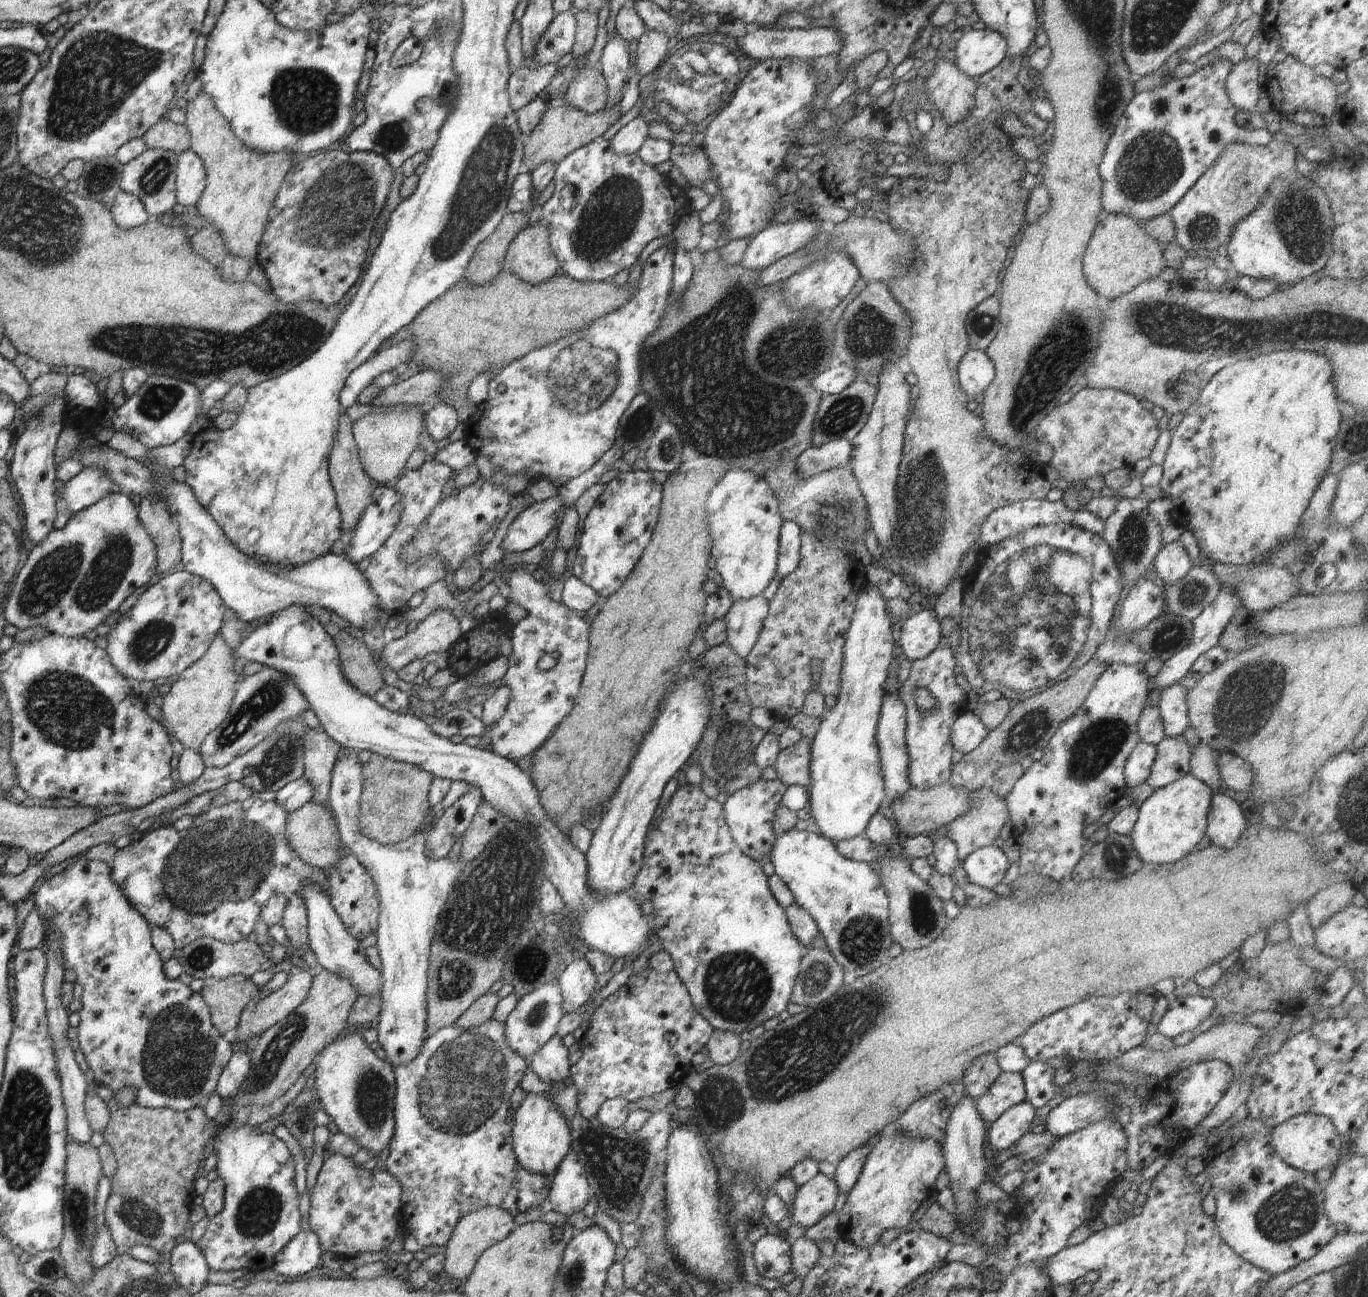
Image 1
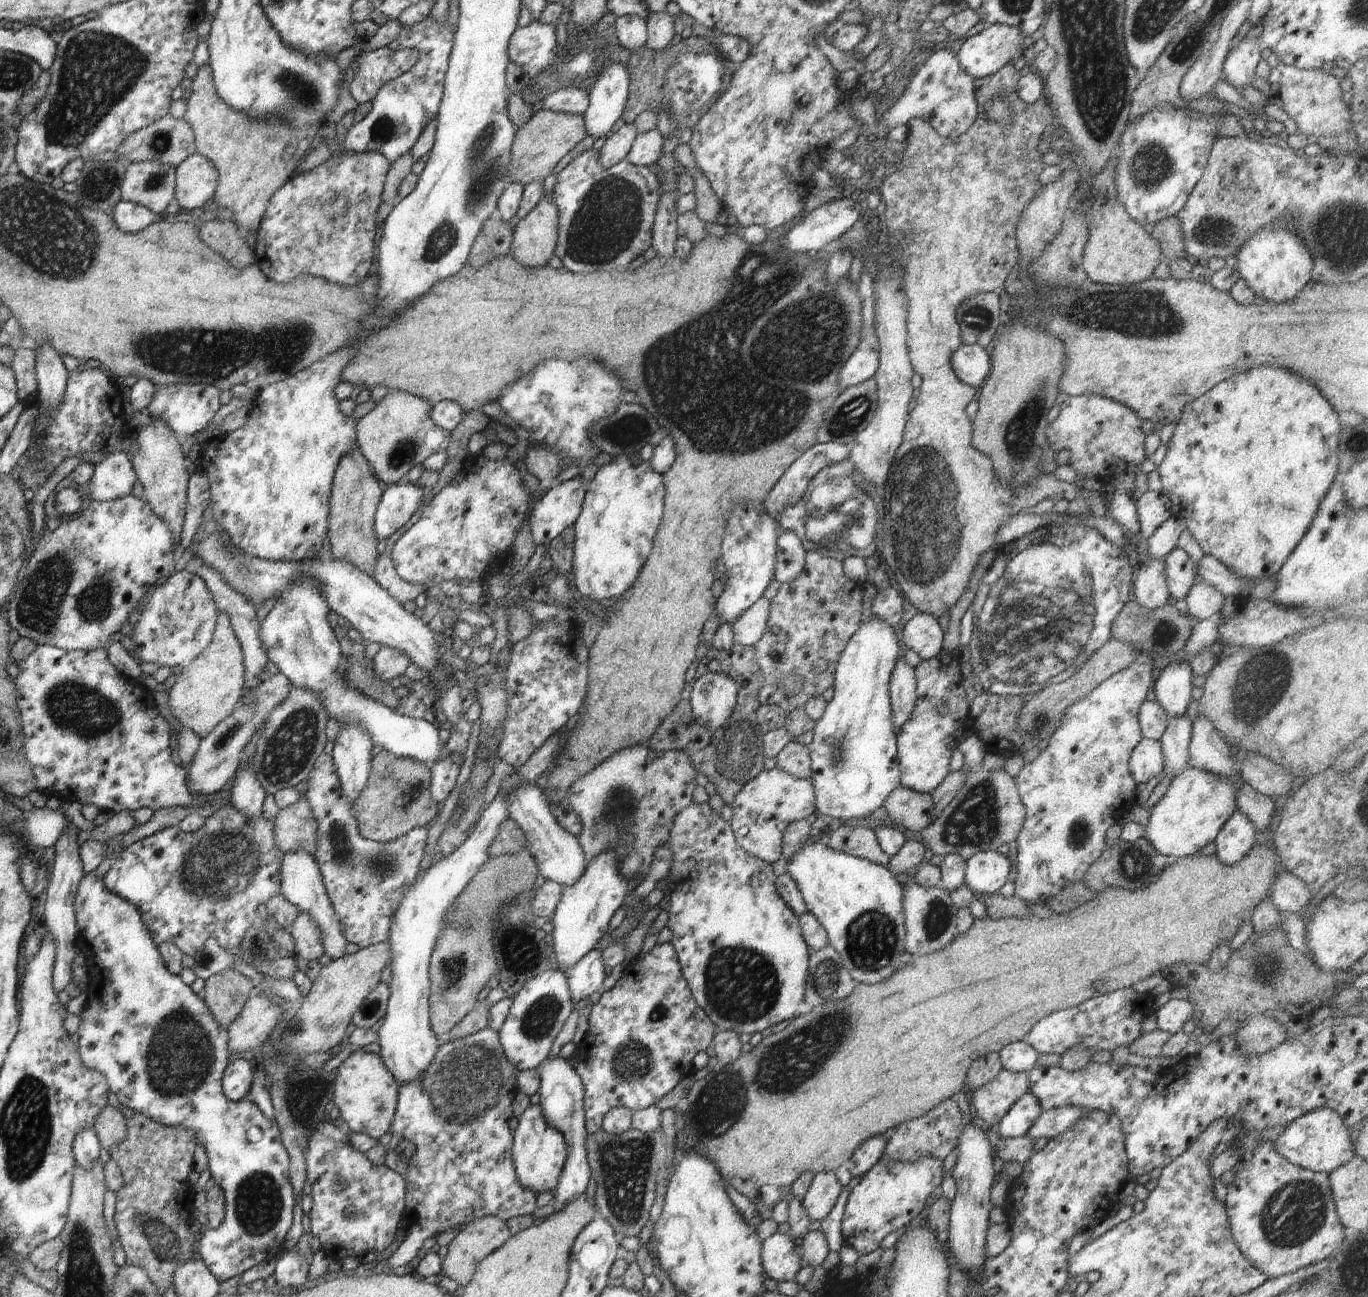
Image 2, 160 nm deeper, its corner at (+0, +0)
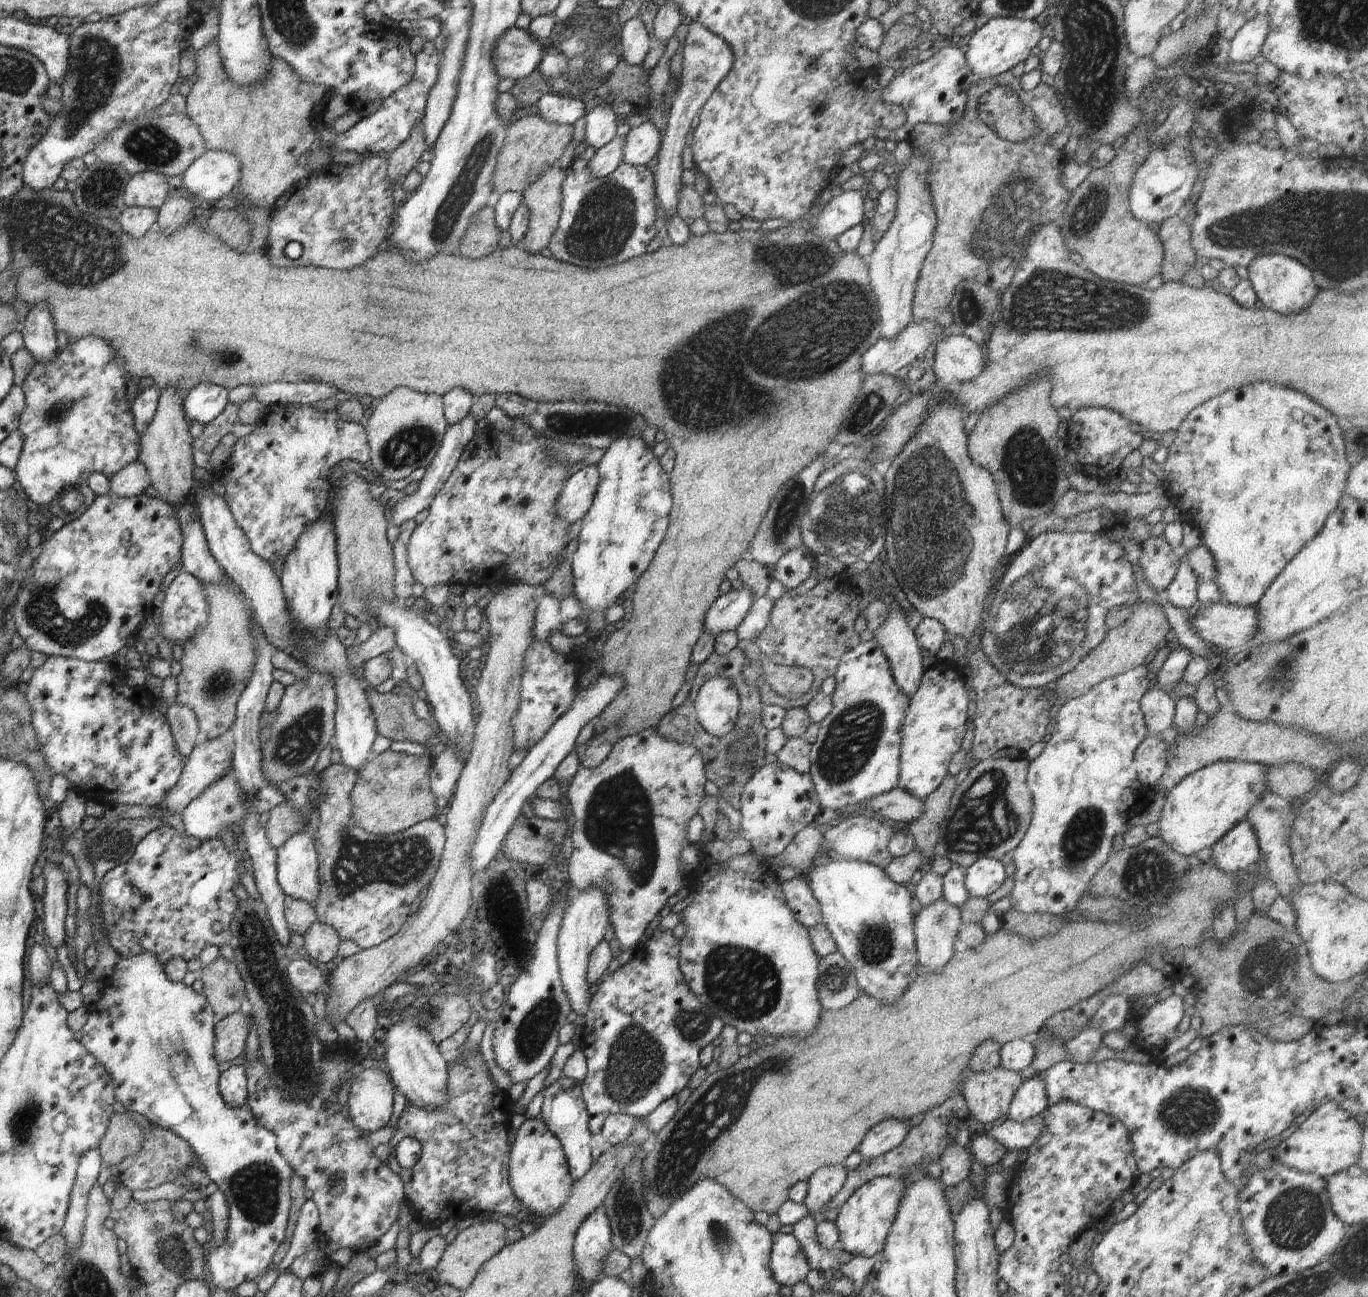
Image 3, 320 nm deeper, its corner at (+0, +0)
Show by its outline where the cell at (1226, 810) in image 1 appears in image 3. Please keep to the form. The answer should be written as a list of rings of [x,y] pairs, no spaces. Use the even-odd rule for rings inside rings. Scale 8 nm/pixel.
[[[1247,820],[1228,830],[1212,847],[1211,863],[1222,872],[1242,872],[1261,858],[1255,831]]]

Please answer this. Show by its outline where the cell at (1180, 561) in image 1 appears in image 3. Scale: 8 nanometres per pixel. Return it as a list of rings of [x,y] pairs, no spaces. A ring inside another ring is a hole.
[[[1186,555],[1180,557],[1180,567],[1174,580],[1163,595],[1176,608],[1183,608],[1186,612],[1197,609],[1197,586],[1201,579],[1190,568]]]

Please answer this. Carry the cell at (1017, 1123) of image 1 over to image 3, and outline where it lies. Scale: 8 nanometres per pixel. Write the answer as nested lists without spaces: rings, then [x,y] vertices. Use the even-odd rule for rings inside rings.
[[[1035,1075],[1029,1080],[1024,1080],[1024,1084],[1020,1086],[1012,1100],[1008,1120],[1024,1124],[1026,1120],[1041,1115],[1047,1110],[1046,1100],[1048,1098],[1044,1092],[1044,1084],[1040,1082],[1040,1076]]]

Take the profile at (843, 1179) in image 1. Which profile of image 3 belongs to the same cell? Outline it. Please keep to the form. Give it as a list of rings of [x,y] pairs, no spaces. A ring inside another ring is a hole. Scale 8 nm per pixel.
[[[884,1120],[866,1134],[858,1152],[866,1162],[882,1157],[904,1142],[911,1126],[913,1123],[906,1120]]]

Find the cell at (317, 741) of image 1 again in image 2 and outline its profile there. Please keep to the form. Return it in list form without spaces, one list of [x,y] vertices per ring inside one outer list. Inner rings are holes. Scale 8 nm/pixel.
[[[328,750],[324,751],[314,763],[308,777],[306,799],[313,810],[318,823],[317,841],[313,857],[318,863],[325,889],[333,906],[336,918],[343,928],[347,942],[354,942],[360,949],[389,942],[392,917],[403,899],[404,893],[411,887],[419,875],[420,862],[424,858],[428,828],[416,827],[396,840],[379,843],[365,839],[360,833],[354,816],[353,805],[343,793],[341,782]]]

